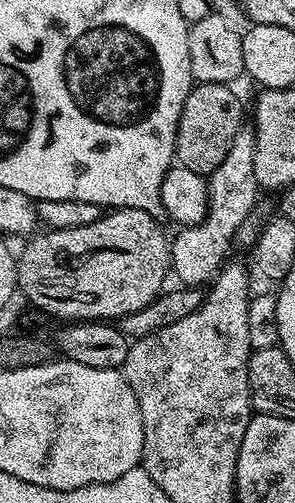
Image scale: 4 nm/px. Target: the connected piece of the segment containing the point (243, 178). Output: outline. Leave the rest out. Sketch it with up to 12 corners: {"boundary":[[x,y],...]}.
{"boundary":[[255,130],[237,131],[207,177],[207,214],[178,230],[171,268],[203,287],[261,196]]}

